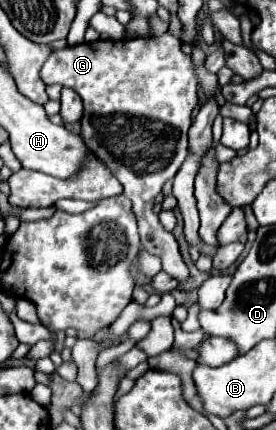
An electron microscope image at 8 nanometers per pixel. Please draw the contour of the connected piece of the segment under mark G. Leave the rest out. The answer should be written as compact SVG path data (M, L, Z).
M165 33L159 37L67 45L47 57L41 79L47 85L69 87L81 97L85 107L81 137L85 145L109 167L131 199L143 249L147 253L157 251L151 255L163 261L163 271L183 285L189 279L189 269L181 259L175 237L161 227L153 213L153 199L161 193L165 181L175 177L187 157L187 131L197 105L199 79L195 63L181 51L181 41Z

